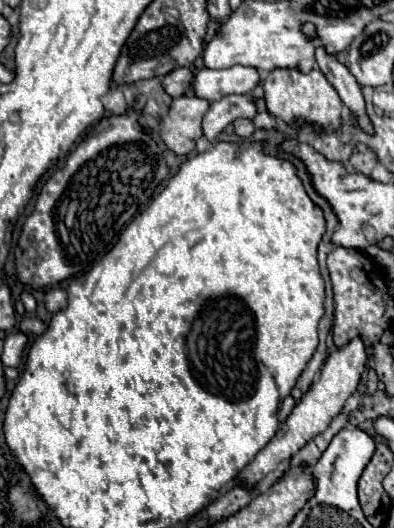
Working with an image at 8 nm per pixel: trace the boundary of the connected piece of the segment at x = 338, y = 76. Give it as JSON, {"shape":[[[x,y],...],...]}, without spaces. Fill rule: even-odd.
{"shape":[[[319,48],[319,52],[315,56],[317,56],[319,70],[325,74],[329,84],[337,90],[343,104],[351,110],[351,114],[357,120],[357,126],[363,132],[373,134],[373,124],[371,124],[371,120],[365,112],[365,100],[363,100],[363,94],[361,94],[361,86],[357,84],[357,80],[349,72],[349,68],[339,64],[339,60],[335,56],[327,56],[327,52],[323,52],[323,48]]]}

